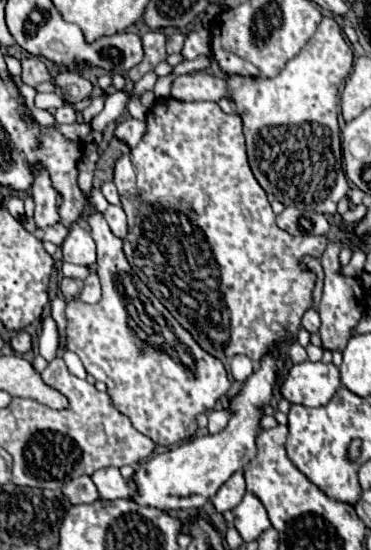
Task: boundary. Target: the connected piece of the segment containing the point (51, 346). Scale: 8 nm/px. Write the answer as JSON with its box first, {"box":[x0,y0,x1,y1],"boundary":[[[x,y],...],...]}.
{"box":[39,317,57,361],"boundary":[[[51,317],[43,319],[43,333],[39,337],[39,355],[43,355],[47,361],[53,361],[57,355],[57,325]]]}

